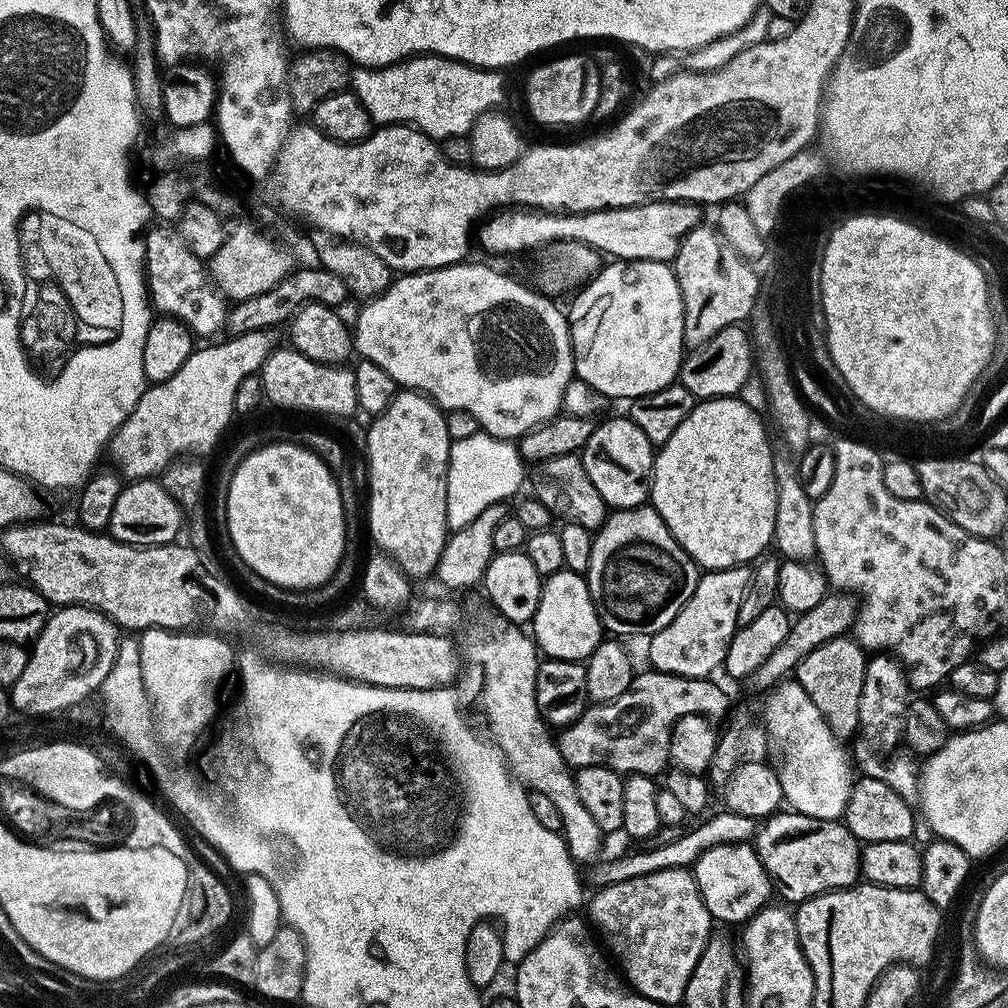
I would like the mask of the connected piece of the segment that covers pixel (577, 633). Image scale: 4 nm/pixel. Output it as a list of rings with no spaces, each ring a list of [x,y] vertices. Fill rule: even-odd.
[[[565,570],[547,577],[543,586],[538,610],[530,625],[537,649],[553,660],[587,661],[592,651],[602,643],[600,619],[588,591],[587,579],[581,573]]]

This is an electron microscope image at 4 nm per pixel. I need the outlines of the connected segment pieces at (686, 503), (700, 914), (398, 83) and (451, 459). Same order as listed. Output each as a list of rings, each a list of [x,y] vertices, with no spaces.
[[[719,396],[699,401],[692,407],[682,426],[678,426],[678,430],[674,430],[655,453],[650,504],[701,569],[744,566],[765,555],[764,547],[767,544],[769,547],[774,540],[776,460],[759,414],[744,398]]]
[[[688,868],[659,869],[628,881],[597,887],[593,892],[592,901],[588,904],[587,923],[594,929],[607,955],[620,963],[619,971],[627,987],[662,1006],[679,1005],[684,998],[686,982],[690,982],[690,974],[694,974],[694,966],[698,966],[698,958],[708,945],[714,927],[712,914],[702,902],[691,871]]]
[[[417,54],[390,68],[357,67],[350,88],[377,125],[406,124],[445,142],[451,136],[467,137],[479,116],[501,107],[508,92],[504,76],[495,68],[476,68],[445,56]]]
[[[477,430],[470,438],[453,440],[448,451],[446,484],[446,518],[449,529],[455,530],[474,522],[486,506],[507,501],[520,487],[525,487],[526,470],[518,459],[518,448],[512,440],[501,440]]]

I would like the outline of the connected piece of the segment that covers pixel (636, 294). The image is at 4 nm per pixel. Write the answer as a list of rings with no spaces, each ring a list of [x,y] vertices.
[[[616,260],[615,262],[608,263],[605,263],[600,271],[579,289],[578,292],[581,292],[572,300],[572,309],[567,309],[568,333],[572,339],[572,366],[575,379],[594,386],[594,390],[601,392],[605,398],[617,396],[618,399],[624,400],[623,402],[631,402],[637,396],[654,394],[654,390],[662,390],[679,377],[680,365],[686,355],[682,294],[676,281],[675,271],[663,260]]]

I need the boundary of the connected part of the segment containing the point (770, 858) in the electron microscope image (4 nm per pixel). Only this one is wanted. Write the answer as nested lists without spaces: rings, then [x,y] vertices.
[[[781,810],[761,824],[754,836],[754,847],[778,896],[801,904],[822,893],[853,887],[859,881],[862,850],[843,821],[810,818],[795,810]]]

